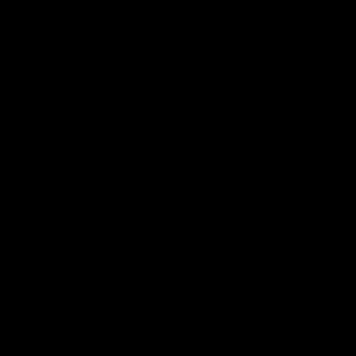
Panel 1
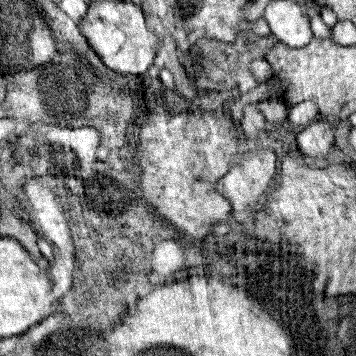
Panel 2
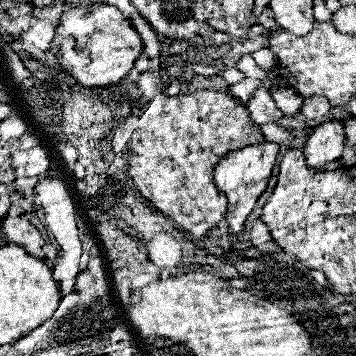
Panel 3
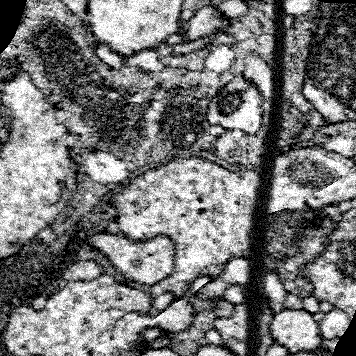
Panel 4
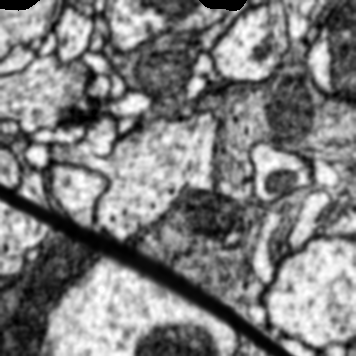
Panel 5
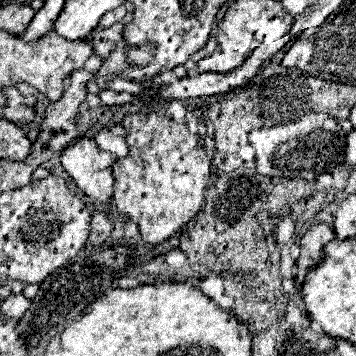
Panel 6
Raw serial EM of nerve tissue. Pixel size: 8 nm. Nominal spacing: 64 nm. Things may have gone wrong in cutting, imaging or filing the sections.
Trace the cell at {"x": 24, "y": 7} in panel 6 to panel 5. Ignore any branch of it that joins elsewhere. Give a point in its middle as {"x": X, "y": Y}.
{"x": 17, "y": 60}

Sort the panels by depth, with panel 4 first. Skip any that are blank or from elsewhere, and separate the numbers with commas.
4, 5, 3, 2, 6

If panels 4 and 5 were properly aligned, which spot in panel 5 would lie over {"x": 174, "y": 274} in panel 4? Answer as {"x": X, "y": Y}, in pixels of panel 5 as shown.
{"x": 65, "y": 161}

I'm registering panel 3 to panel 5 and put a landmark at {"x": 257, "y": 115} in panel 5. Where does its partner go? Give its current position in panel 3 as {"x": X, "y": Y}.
{"x": 75, "y": 118}

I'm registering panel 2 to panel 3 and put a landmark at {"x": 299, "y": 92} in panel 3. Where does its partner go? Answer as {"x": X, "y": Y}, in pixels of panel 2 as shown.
{"x": 287, "y": 102}

